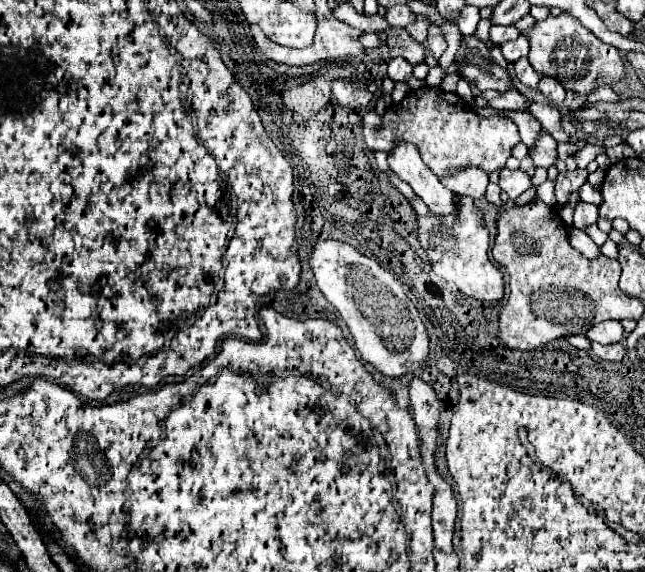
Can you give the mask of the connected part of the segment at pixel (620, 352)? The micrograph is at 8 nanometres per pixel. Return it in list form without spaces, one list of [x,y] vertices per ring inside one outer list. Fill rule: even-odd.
[[[621,341],[615,343],[615,345],[591,343],[591,351],[593,351],[597,357],[605,359],[605,361],[623,361],[623,357],[625,357],[625,347],[623,347]]]

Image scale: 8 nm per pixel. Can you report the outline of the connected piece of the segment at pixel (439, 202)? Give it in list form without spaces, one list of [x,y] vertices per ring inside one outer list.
[[[405,141],[395,143],[387,161],[389,161],[389,169],[399,179],[403,179],[419,199],[423,199],[423,203],[429,207],[431,213],[439,213],[439,215],[457,213],[453,202],[455,193],[447,191],[441,185],[437,175],[419,157],[415,145]]]

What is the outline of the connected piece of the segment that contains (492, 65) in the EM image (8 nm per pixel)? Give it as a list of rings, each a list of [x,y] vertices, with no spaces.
[[[473,35],[465,37],[463,45],[459,47],[457,55],[455,55],[455,63],[463,67],[463,77],[467,81],[475,79],[477,87],[481,91],[485,89],[493,89],[499,95],[503,95],[505,91],[509,91],[513,87],[513,77],[507,69],[499,67],[487,45],[479,39],[475,39]]]

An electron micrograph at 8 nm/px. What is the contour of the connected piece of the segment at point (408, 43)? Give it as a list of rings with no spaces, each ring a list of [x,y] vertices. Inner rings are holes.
[[[393,27],[387,33],[387,47],[391,57],[403,57],[411,65],[425,61],[425,49],[421,43],[417,43],[405,29]]]

